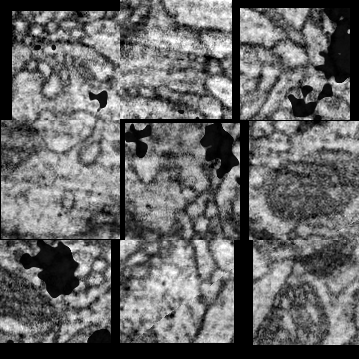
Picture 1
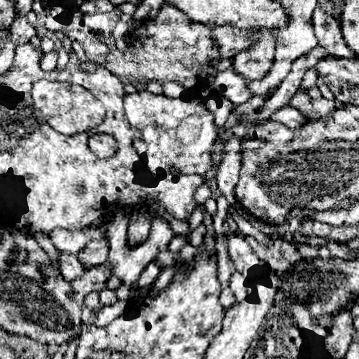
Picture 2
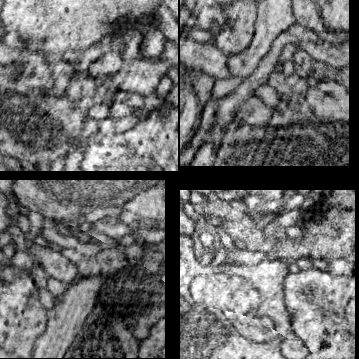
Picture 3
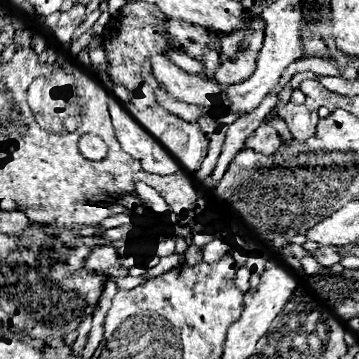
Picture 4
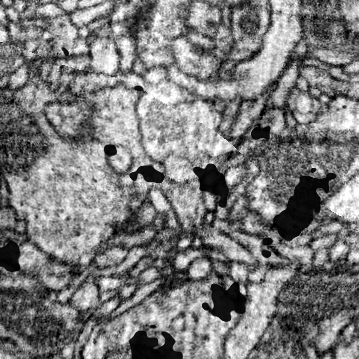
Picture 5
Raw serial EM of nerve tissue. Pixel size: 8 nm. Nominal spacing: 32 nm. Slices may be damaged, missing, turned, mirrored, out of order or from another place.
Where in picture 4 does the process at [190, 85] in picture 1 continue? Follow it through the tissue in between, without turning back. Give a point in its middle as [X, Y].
[126, 37]

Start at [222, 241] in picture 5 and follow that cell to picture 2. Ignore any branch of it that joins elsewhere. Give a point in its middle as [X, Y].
[243, 257]

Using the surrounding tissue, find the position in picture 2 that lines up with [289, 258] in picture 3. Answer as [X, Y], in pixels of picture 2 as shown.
[122, 75]

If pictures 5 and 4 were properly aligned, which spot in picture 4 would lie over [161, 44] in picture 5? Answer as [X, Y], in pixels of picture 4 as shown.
[133, 59]

